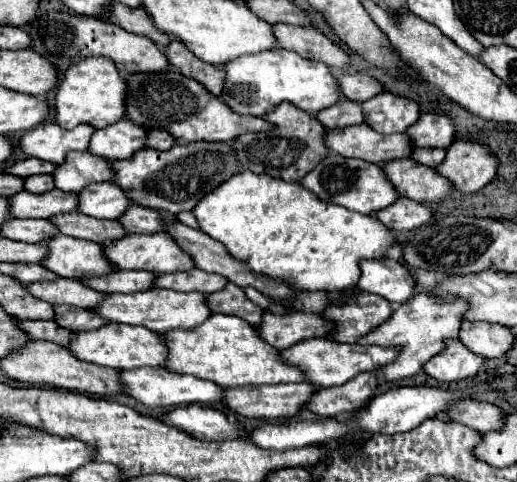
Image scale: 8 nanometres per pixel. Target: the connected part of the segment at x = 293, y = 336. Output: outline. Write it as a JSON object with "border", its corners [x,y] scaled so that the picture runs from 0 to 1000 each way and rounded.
{"border":[[[555,645],[555,654],[513,649],[505,670],[497,674],[501,699],[540,728],[590,703],[629,699],[636,687],[640,670],[629,670],[621,654],[578,645]]]}

